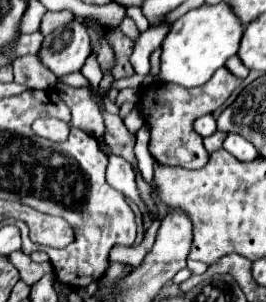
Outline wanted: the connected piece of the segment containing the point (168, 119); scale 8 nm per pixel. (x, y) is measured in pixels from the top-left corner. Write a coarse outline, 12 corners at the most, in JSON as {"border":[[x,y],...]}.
{"border":[[225,67],[203,87],[155,83],[141,107],[157,163],[209,161],[193,121],[213,113],[241,79]]}

